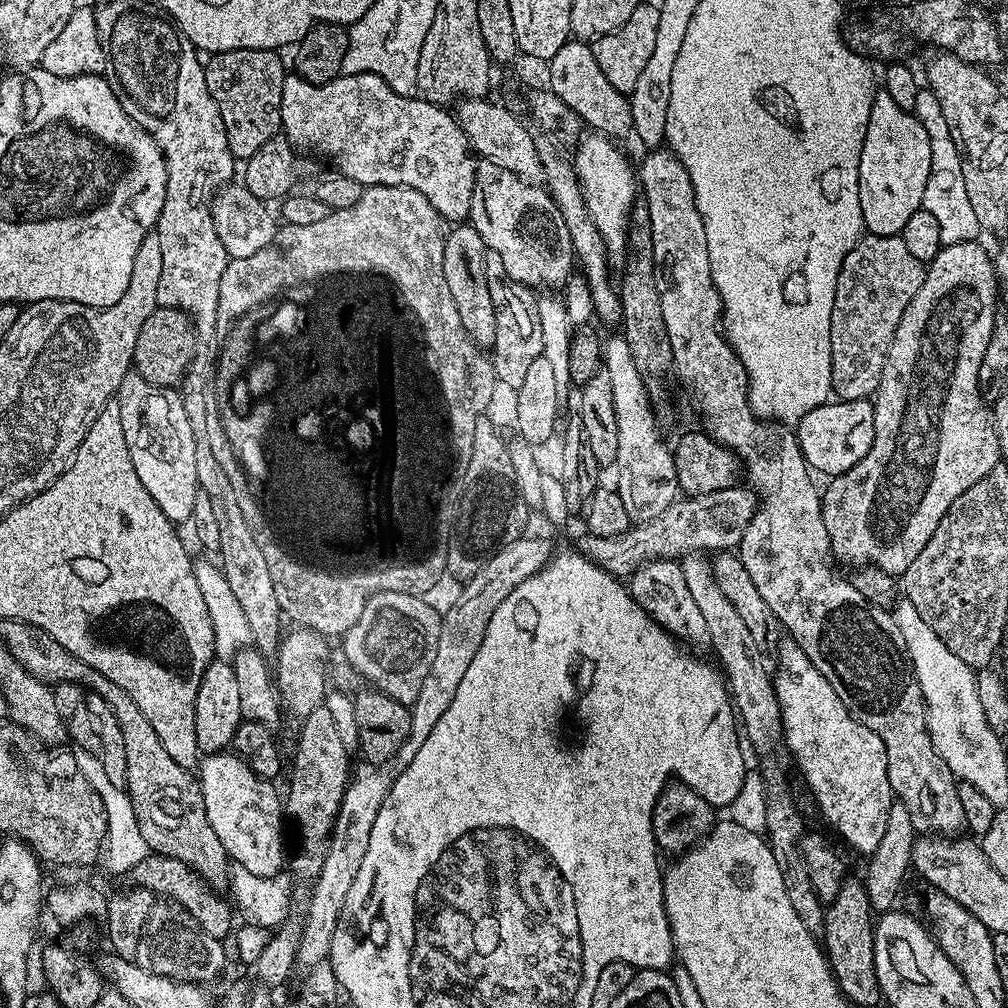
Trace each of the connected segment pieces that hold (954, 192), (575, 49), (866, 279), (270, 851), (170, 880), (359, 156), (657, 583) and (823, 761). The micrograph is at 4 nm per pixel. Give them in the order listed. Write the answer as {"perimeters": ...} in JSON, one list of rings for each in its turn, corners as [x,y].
{"perimeters":[[[[920,88],[916,96],[913,112],[929,135],[931,158],[930,178],[926,182],[926,194],[922,207],[930,210],[938,222],[938,234],[941,245],[957,244],[967,240],[976,240],[982,229],[974,209],[970,207],[970,198],[966,194],[966,182],[962,182],[962,162],[954,140],[950,137],[950,128],[943,117],[942,106],[932,91]]],[[[575,38],[569,40],[554,54],[554,58],[549,60],[546,68],[549,91],[556,93],[566,106],[574,110],[587,127],[616,140],[631,135],[633,129],[629,97],[618,92],[607,81],[589,43]]],[[[865,234],[846,254],[842,270],[838,274],[838,286],[834,298],[834,314],[830,322],[830,354],[832,355],[832,391],[840,400],[867,400],[875,397],[880,385],[882,366],[886,354],[894,342],[894,330],[906,314],[906,306],[918,294],[926,275],[925,261],[914,258],[906,247],[903,235],[873,236]]],[[[227,751],[218,752],[215,754],[208,754],[199,761],[198,764],[198,779],[200,781],[200,789],[202,790],[202,798],[204,799],[204,805],[206,806],[206,818],[210,818],[210,826],[214,826],[214,834],[218,834],[218,842],[222,842],[222,846],[228,851],[229,857],[235,863],[241,864],[254,875],[260,876],[279,876],[282,869],[285,867],[286,856],[284,860],[284,836],[280,833],[280,812],[282,816],[282,796],[276,793],[276,788],[271,779],[254,774],[249,768],[247,763],[239,755],[229,754]]],[[[151,854],[142,858],[132,868],[130,878],[135,887],[144,888],[152,893],[153,897],[163,898],[165,901],[180,905],[186,910],[186,914],[190,914],[190,918],[194,918],[194,922],[198,922],[198,926],[202,926],[202,930],[206,930],[206,934],[210,934],[215,940],[223,941],[228,936],[227,932],[233,931],[232,914],[234,918],[234,912],[229,901],[227,899],[224,901],[220,897],[223,895],[217,889],[209,888],[193,868],[186,866],[186,862],[178,862],[178,858]]],[[[354,72],[351,74],[341,74],[335,80],[325,84],[311,84],[306,82],[301,76],[295,74],[285,75],[282,82],[282,106],[280,107],[280,127],[283,135],[287,136],[292,143],[293,149],[301,153],[312,151],[317,152],[320,156],[325,156],[333,164],[335,171],[346,178],[354,178],[354,182],[365,186],[406,186],[418,190],[434,210],[443,216],[448,222],[464,222],[472,215],[472,199],[474,198],[474,174],[476,173],[476,162],[478,156],[473,151],[472,144],[468,141],[462,126],[459,124],[457,117],[453,115],[447,107],[439,104],[431,104],[428,100],[417,98],[416,96],[403,96],[394,91],[381,76],[375,76],[372,72]]],[[[651,560],[642,565],[630,577],[630,591],[642,610],[646,610],[658,622],[658,626],[666,629],[671,636],[688,644],[708,644],[706,621],[702,618],[702,610],[694,603],[690,589],[686,586],[686,578],[682,574],[679,563],[675,560]]],[[[784,639],[778,650],[778,672],[773,677],[773,688],[783,718],[784,744],[793,754],[823,818],[854,848],[869,856],[876,850],[887,826],[892,822],[890,812],[894,797],[889,782],[885,743],[869,727],[858,722],[838,698],[830,682],[810,662],[795,640]]]]}

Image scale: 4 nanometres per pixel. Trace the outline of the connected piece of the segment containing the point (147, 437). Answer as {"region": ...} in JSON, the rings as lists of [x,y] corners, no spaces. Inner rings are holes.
{"region":[[[129,370],[124,381],[120,383],[120,388],[114,398],[118,402],[118,410],[122,410],[122,431],[126,433],[126,446],[130,450],[130,462],[134,462],[134,470],[138,470],[138,478],[142,482],[142,486],[146,486],[150,498],[154,498],[154,502],[158,502],[158,506],[164,511],[166,518],[172,521],[173,524],[180,526],[183,525],[183,520],[186,520],[186,522],[191,521],[194,502],[201,490],[200,483],[198,482],[198,465],[194,462],[196,439],[194,438],[194,430],[190,430],[190,418],[186,418],[186,406],[184,405],[183,395],[176,388],[159,388],[157,384],[146,382],[146,378],[139,376],[135,370]]]}

